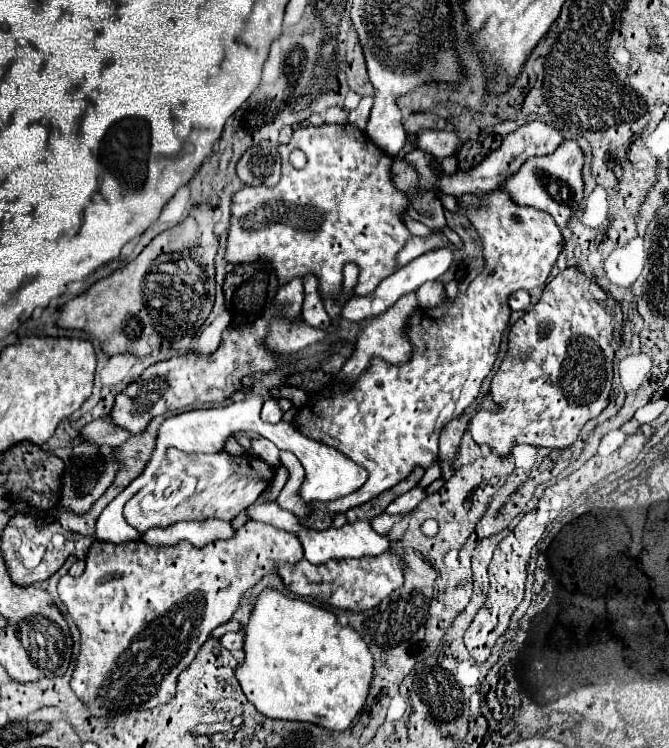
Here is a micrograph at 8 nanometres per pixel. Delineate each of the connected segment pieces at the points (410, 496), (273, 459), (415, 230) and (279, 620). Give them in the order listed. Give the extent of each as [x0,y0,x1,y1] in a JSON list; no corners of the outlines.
[[386,487,426,515],[254,437,282,469],[404,217,432,236],[234,587,374,731]]

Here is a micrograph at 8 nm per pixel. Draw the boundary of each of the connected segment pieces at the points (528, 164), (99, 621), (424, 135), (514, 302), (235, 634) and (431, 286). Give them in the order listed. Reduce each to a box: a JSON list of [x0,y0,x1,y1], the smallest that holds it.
[[496,141,584,229],[58,521,302,719],[416,129,458,159],[508,291,530,311],[220,631,242,651],[416,280,445,309]]

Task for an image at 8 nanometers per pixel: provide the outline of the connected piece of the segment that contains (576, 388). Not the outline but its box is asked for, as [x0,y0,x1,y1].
[470,267,622,455]

